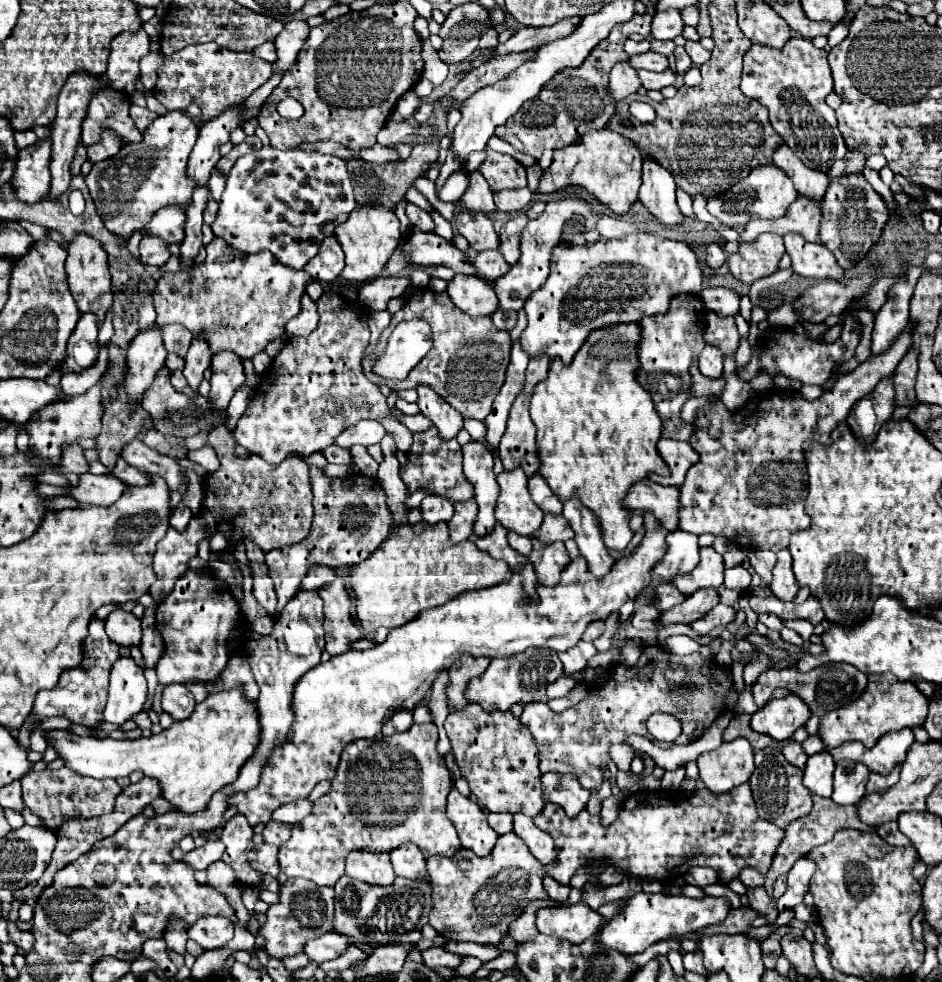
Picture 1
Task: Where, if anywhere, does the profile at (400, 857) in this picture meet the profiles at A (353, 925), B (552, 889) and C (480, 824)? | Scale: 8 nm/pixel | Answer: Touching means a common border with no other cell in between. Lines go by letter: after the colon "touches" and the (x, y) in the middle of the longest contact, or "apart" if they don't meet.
A: touches (411, 878)
B: apart
C: apart

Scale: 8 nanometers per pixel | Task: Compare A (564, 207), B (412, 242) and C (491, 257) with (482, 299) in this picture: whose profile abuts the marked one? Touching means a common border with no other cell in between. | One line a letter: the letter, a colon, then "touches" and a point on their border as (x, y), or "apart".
A: touches (496, 295)
B: touches (467, 274)
C: touches (483, 278)

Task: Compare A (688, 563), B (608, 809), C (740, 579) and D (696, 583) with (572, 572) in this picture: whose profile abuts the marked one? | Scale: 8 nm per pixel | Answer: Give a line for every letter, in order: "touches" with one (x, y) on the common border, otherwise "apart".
A: touches (663, 556)
B: apart
C: apart
D: apart

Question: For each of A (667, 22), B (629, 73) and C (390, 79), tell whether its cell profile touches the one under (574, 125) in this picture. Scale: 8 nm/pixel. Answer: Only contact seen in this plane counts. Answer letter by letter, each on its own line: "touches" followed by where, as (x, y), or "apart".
A: touches (651, 22)
B: touches (608, 80)
C: apart

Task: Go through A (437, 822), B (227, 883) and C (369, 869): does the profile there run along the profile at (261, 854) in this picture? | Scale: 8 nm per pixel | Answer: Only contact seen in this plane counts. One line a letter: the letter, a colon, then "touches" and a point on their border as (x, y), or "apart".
A: touches (277, 859)
B: apart
C: apart

